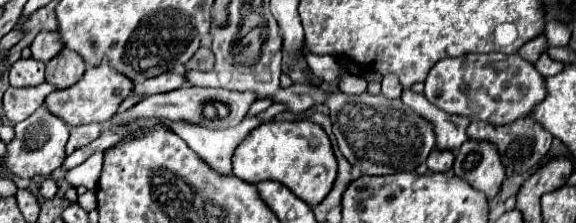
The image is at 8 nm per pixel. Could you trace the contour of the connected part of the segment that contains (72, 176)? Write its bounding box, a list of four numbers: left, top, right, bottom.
[65,152,103,190]

